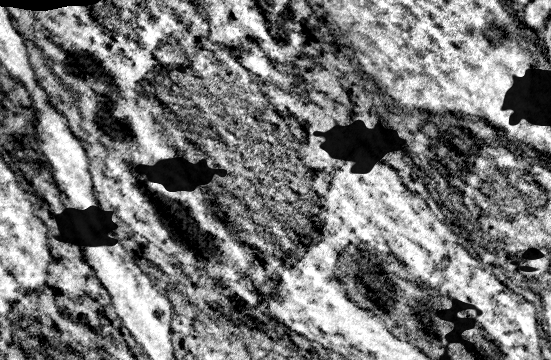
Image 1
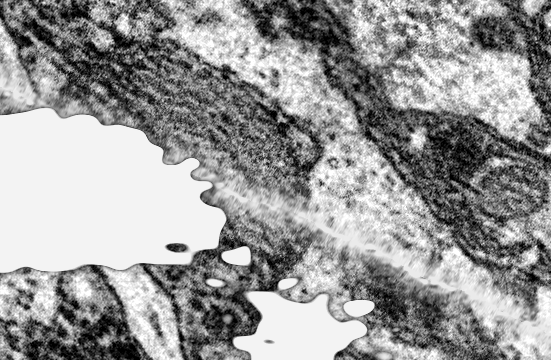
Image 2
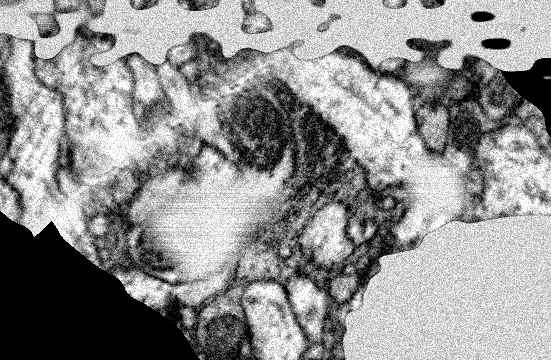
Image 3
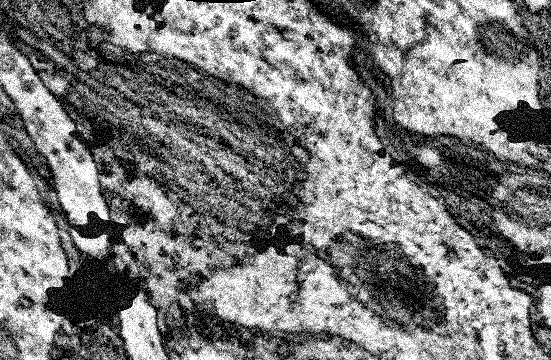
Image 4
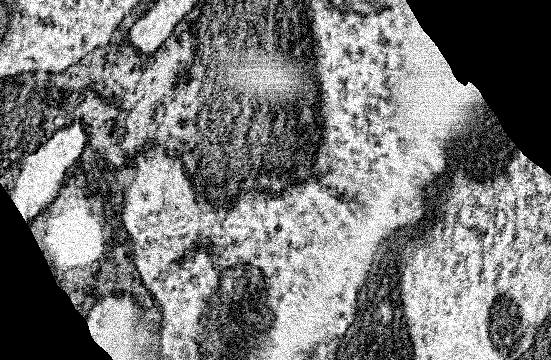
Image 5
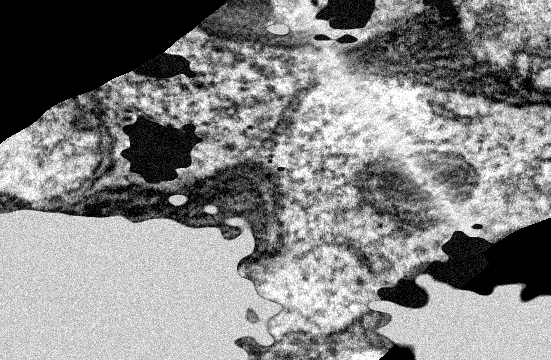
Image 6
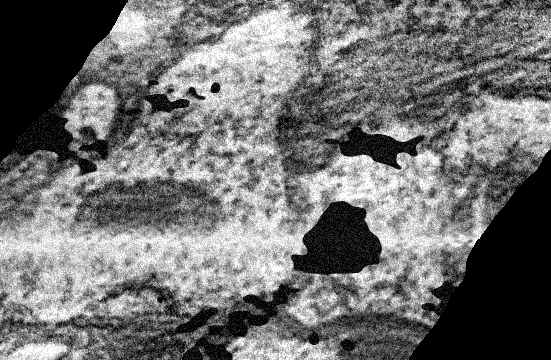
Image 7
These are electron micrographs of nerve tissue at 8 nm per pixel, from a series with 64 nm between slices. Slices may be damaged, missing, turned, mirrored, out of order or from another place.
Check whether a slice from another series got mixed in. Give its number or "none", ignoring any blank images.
3

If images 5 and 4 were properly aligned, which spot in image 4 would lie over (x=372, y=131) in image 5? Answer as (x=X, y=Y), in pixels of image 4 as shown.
(x=280, y=68)

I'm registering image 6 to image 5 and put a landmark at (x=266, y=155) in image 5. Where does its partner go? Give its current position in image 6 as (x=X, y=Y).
(x=257, y=190)

